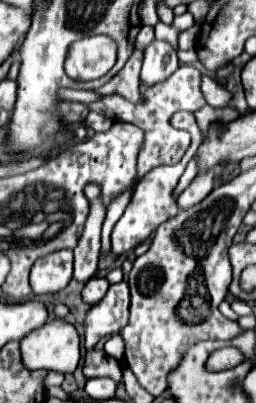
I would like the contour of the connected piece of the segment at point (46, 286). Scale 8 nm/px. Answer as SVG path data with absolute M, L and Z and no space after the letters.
M62 249L40 257L30 271L30 287L36 295L56 293L72 279L72 251Z

